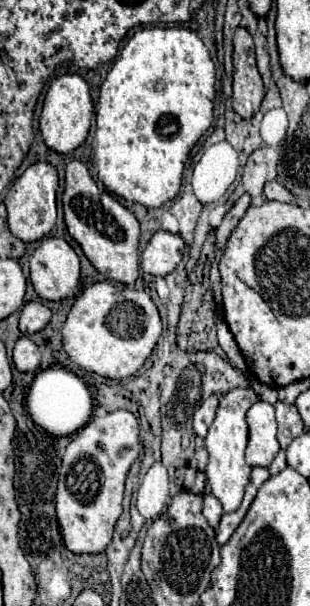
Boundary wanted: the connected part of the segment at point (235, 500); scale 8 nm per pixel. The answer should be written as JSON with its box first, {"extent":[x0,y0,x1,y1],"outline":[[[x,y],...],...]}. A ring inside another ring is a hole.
{"extent":[205,388,257,512],"outline":[[[235,388],[223,394],[217,416],[213,424],[209,426],[209,434],[205,438],[205,448],[209,452],[209,464],[207,464],[207,482],[211,486],[211,492],[219,502],[223,504],[225,512],[233,512],[241,506],[245,486],[249,482],[251,468],[245,464],[245,448],[247,448],[247,430],[245,430],[245,414],[247,410],[257,402],[257,394],[251,388]]]}

